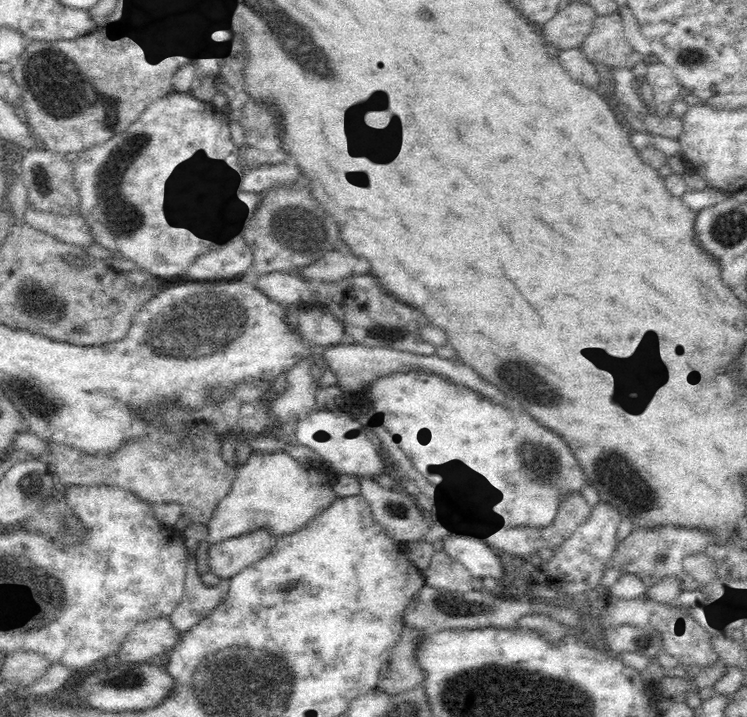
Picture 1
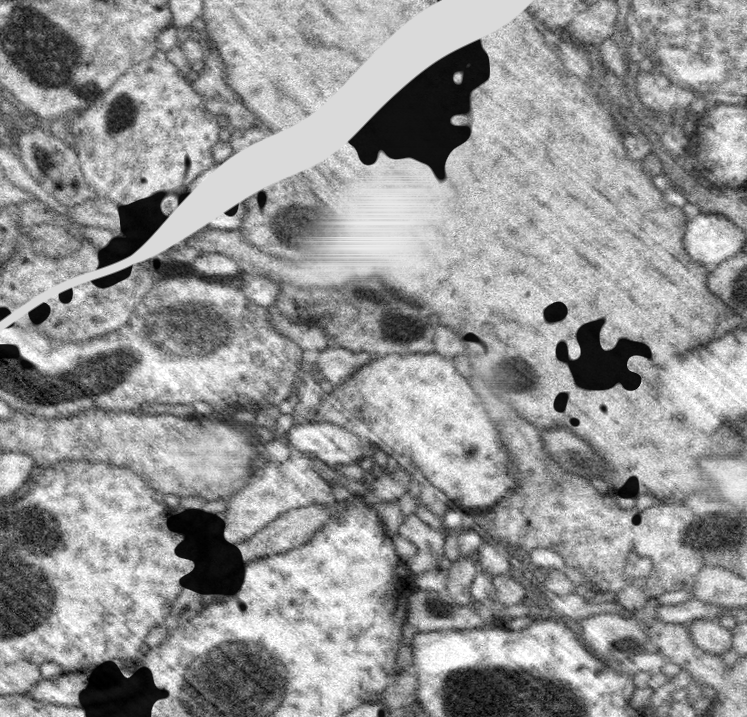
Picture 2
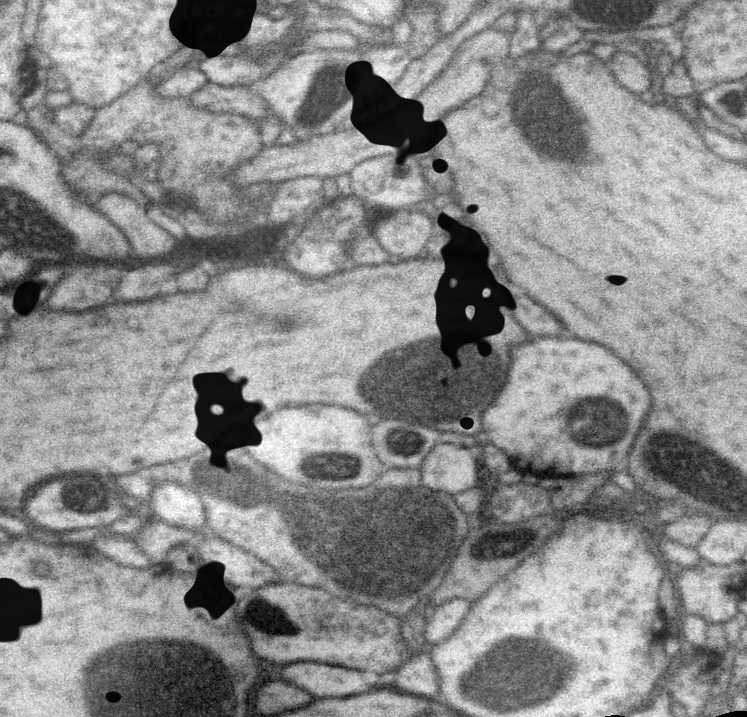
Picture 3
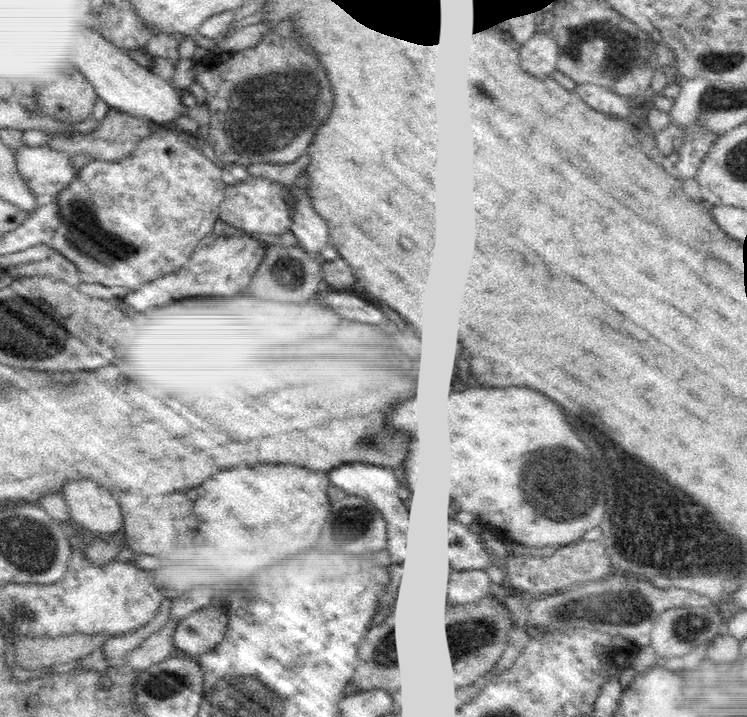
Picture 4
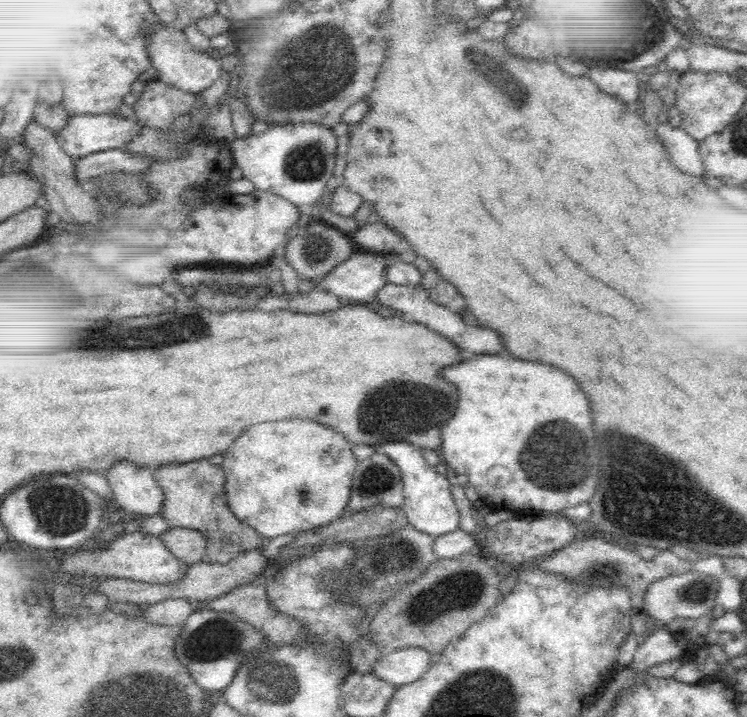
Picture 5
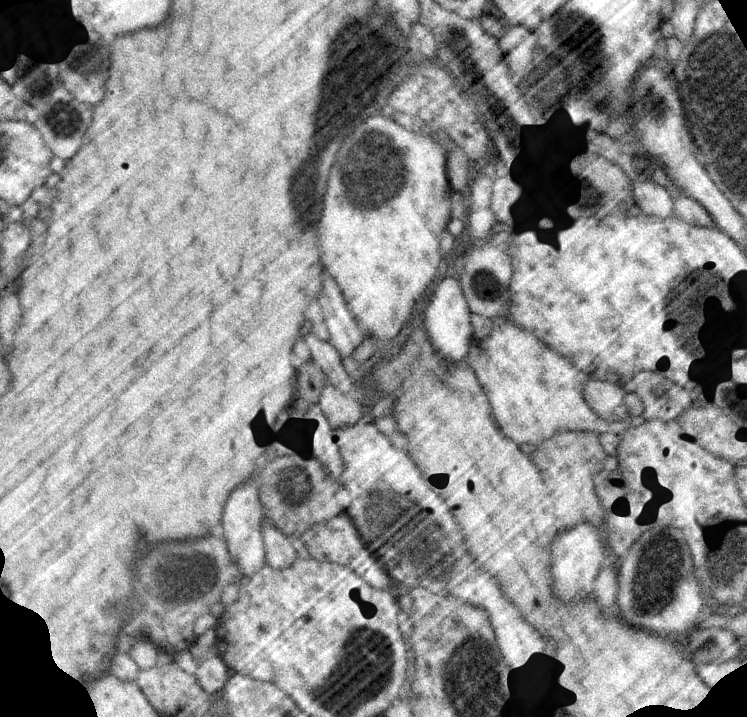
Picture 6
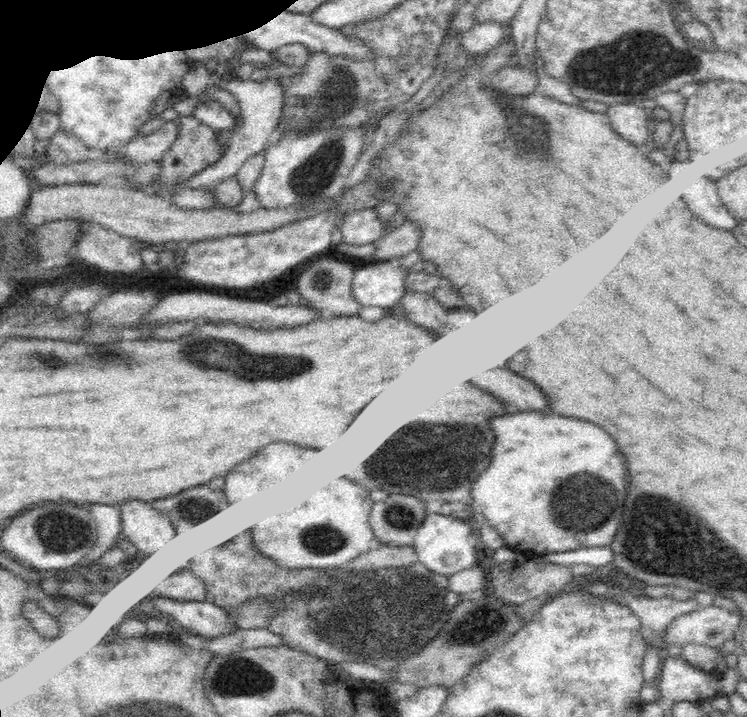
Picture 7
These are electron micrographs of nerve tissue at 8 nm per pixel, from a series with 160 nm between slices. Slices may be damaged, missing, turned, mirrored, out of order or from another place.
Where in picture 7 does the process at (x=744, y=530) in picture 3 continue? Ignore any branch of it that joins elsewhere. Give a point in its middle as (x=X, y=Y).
(x=711, y=626)

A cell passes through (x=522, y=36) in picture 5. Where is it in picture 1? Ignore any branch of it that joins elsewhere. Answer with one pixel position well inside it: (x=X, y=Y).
(x=569, y=28)

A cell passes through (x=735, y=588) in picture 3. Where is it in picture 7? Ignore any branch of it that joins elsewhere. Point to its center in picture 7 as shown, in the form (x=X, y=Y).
(x=680, y=679)

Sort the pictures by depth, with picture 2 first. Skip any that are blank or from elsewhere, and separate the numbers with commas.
2, 1, 6, 4, 5, 7, 3

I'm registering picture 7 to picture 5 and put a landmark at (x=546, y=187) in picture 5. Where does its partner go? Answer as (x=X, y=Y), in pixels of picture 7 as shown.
(x=543, y=209)

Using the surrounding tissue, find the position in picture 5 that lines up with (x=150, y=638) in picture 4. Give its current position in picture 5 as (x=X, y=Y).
(x=171, y=601)

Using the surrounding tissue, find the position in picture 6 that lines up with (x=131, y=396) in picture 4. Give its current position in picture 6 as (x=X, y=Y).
(x=482, y=550)

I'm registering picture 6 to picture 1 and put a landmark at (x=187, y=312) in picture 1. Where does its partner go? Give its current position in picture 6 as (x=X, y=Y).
(x=411, y=557)

